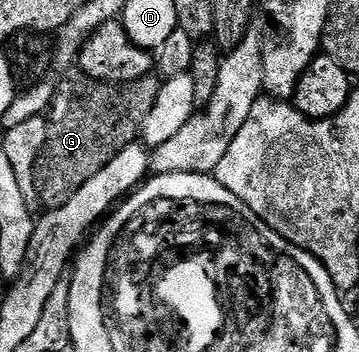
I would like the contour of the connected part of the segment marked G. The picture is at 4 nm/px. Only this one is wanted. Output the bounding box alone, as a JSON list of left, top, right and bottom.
[35,69,161,209]

